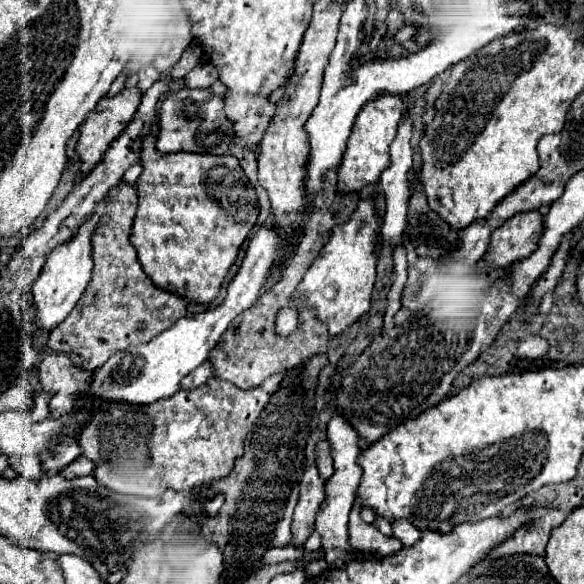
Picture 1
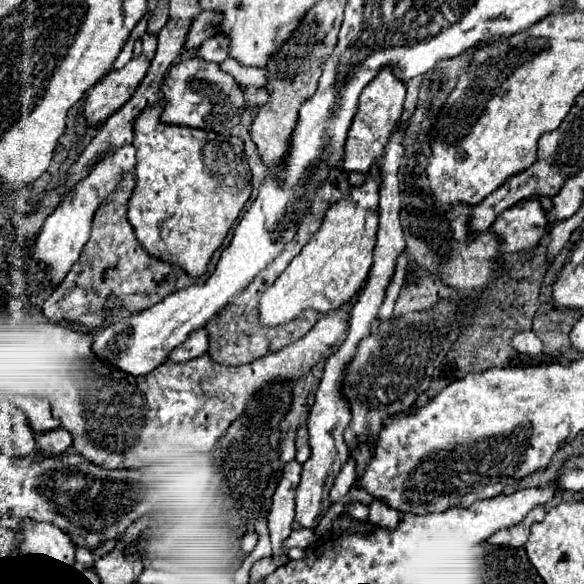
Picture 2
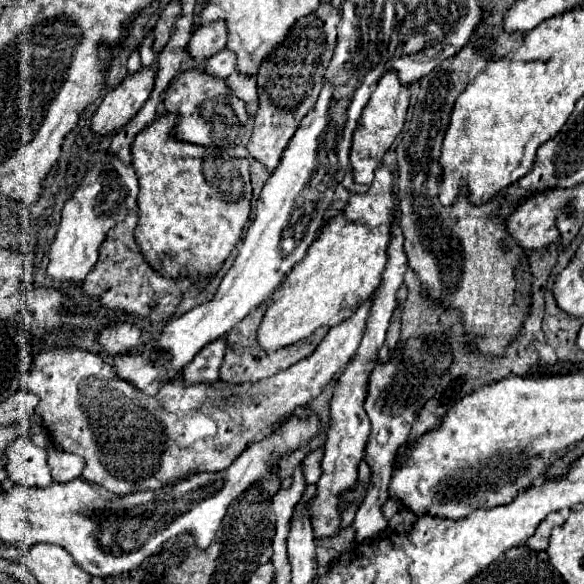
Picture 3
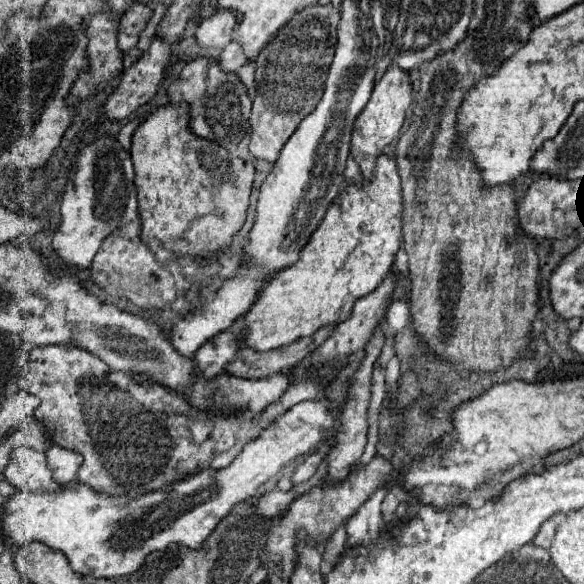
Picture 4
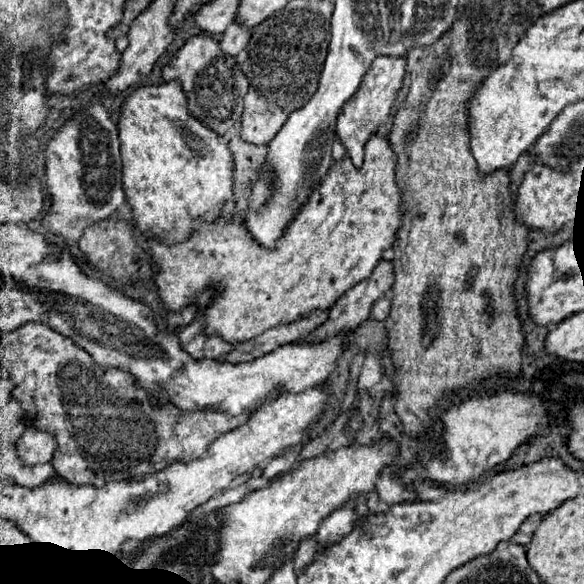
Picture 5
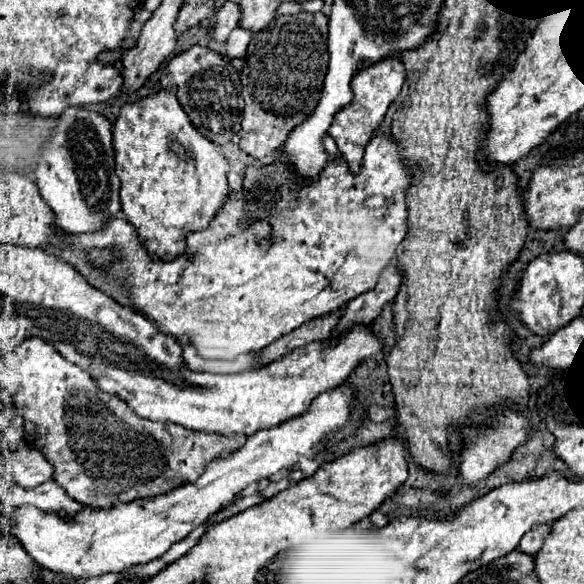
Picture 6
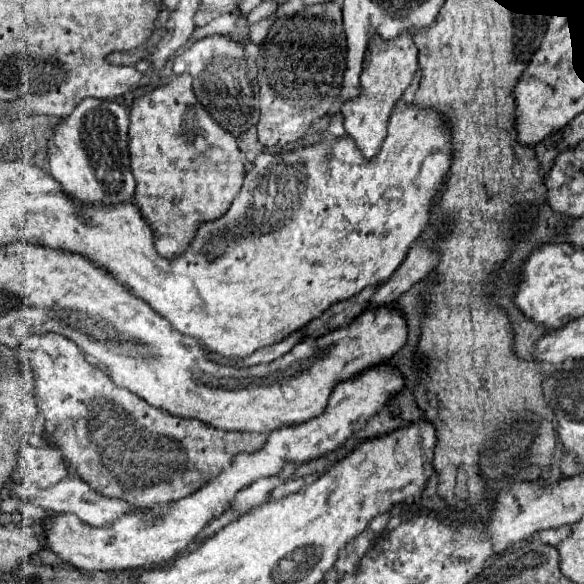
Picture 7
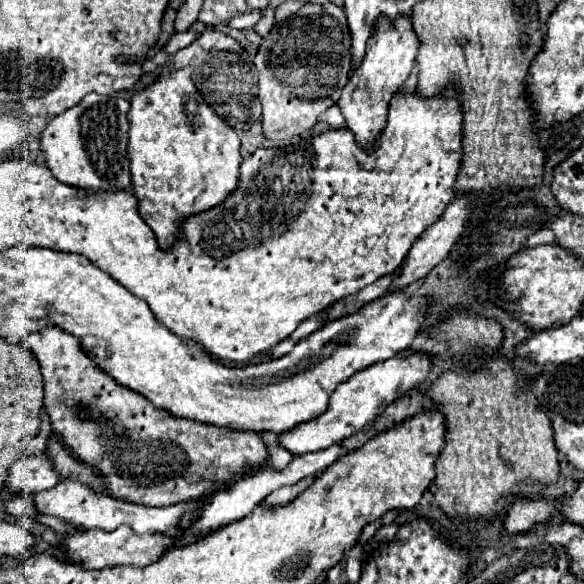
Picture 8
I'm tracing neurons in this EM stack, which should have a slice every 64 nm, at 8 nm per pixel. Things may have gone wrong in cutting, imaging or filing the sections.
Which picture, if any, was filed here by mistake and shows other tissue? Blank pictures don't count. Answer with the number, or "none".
none

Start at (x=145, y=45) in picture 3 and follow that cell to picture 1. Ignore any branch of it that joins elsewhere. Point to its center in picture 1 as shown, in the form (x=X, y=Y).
(x=148, y=76)

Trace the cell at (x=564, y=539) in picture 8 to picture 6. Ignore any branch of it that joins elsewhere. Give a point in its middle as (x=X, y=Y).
(x=531, y=542)

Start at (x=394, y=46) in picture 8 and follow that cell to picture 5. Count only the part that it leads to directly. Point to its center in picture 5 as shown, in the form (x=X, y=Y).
(x=362, y=116)

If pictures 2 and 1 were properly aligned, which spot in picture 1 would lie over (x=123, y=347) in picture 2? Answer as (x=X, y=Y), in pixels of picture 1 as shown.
(x=134, y=372)

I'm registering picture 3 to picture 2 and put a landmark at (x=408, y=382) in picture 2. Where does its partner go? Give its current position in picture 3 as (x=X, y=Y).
(x=420, y=393)

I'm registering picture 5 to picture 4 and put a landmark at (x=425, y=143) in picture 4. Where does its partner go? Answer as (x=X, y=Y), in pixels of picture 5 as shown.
(x=413, y=138)

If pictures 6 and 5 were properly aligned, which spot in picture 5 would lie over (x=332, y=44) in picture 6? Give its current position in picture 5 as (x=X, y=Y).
(x=337, y=31)

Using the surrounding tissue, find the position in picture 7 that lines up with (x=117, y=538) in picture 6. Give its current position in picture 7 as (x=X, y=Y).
(x=136, y=534)

